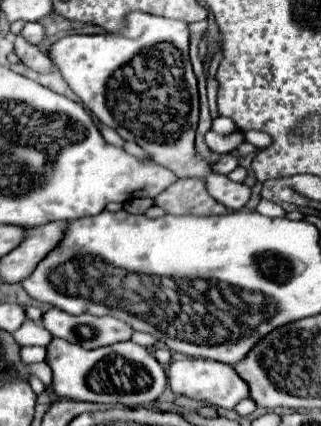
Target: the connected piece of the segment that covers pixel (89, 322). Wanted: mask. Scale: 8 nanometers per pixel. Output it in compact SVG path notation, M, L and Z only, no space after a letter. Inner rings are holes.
M60 308L46 310L42 316L42 324L52 336L80 344L90 350L100 346L110 346L116 342L126 342L132 338L134 332L130 324L124 324L114 316L104 316L104 318L92 314L72 316Z

